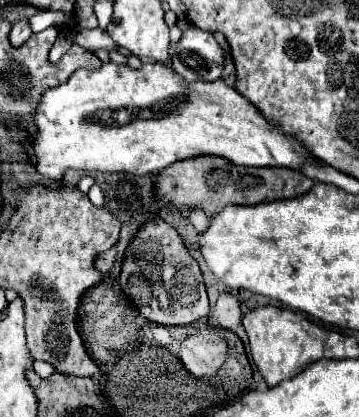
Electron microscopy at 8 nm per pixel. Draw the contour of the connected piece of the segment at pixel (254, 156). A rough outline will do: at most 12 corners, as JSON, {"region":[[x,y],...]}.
{"region":[[190,26],[172,68],[76,70],[36,110],[38,172],[202,154],[300,168]]}

